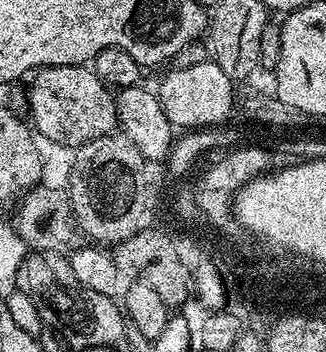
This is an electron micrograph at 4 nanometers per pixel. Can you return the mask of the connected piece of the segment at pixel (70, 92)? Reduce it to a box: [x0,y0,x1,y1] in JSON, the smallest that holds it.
[29,64,118,150]

